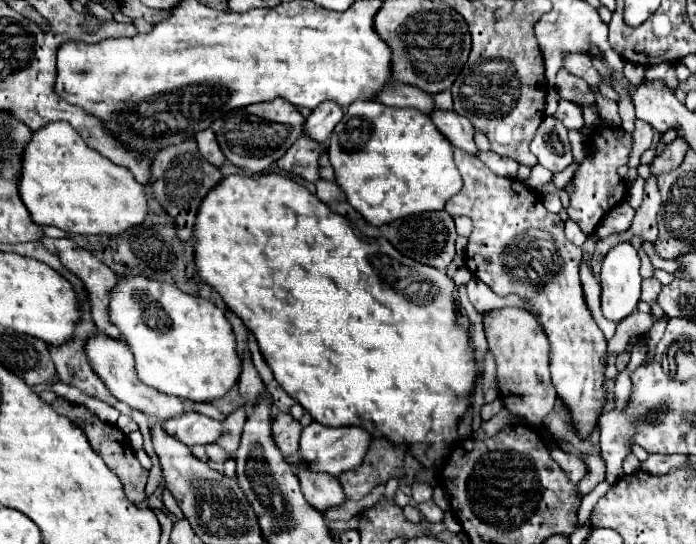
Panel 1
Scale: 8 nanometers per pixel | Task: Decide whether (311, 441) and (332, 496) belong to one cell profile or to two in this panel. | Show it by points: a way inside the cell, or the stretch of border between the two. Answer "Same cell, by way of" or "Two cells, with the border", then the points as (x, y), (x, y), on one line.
Two cells, with the border (302, 466), (305, 466), (309, 471), (312, 471), (314, 474), (326, 473), (337, 477)

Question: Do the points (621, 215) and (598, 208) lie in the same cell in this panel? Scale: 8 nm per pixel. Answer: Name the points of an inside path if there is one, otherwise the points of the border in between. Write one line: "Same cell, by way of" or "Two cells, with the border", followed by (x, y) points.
Two cells, with the border (595, 233), (604, 216), (607, 216), (612, 208), (615, 208), (626, 199)

